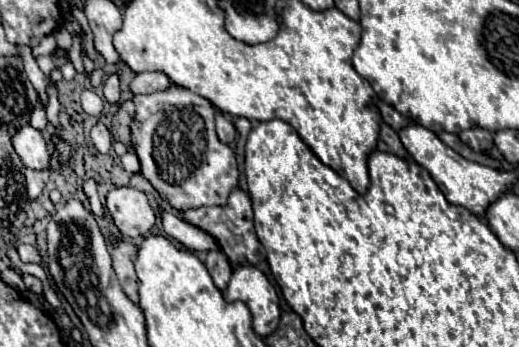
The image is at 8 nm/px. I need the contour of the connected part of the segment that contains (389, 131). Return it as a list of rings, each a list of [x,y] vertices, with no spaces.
[[[382,123],[382,127],[380,127],[378,151],[386,151],[386,153],[394,153],[394,155],[398,155],[398,157],[402,157],[402,159],[410,159],[410,155],[408,155],[408,151],[404,149],[398,133],[396,133],[390,125],[386,125],[386,123]]]

